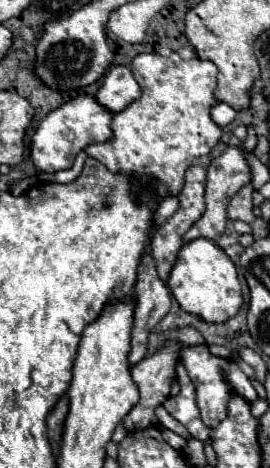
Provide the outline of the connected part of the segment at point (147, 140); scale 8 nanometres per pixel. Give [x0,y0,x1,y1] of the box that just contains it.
[84,52,222,196]

